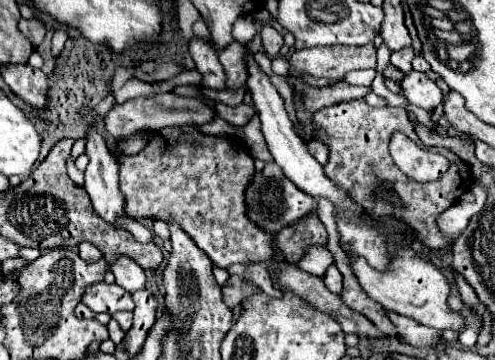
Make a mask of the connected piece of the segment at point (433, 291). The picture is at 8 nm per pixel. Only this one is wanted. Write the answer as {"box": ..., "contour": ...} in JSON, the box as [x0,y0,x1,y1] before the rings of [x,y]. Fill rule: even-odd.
{"box":[350,247,466,333],"contour":[[[406,247],[404,251],[398,251],[396,259],[390,263],[388,271],[378,273],[374,271],[364,259],[352,257],[350,259],[350,267],[354,269],[362,289],[368,293],[368,297],[372,297],[376,303],[380,303],[386,311],[410,317],[414,321],[418,321],[420,325],[432,327],[436,331],[444,331],[444,329],[452,329],[456,333],[460,333],[466,323],[464,323],[464,315],[458,311],[452,311],[448,307],[448,297],[452,293],[452,287],[448,283],[448,279],[444,277],[442,271],[438,271],[432,263],[420,259],[410,247]]]}

